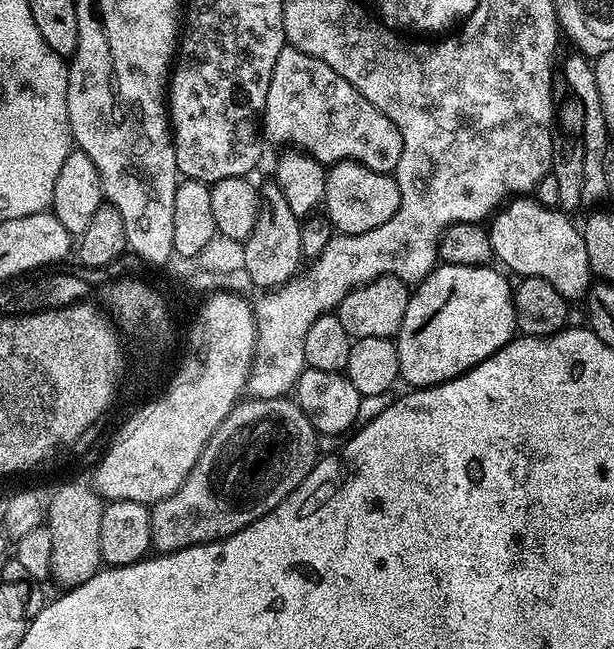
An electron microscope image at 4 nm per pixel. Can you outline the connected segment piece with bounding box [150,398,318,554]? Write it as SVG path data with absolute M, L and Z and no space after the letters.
M248 398L237 403L222 426L218 426L216 433L208 439L207 446L202 450L194 470L190 470L186 482L182 482L182 486L174 490L174 494L151 505L152 548L160 554L177 552L195 544L225 540L238 530L250 526L258 518L274 510L274 506L285 500L304 481L306 474L310 474L318 459L316 440L318 441L316 427L312 425L310 418L306 418L306 414L302 414L295 399Z

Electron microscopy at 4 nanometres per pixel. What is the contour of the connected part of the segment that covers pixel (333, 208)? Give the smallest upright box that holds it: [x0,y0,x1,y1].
[323,162,400,236]

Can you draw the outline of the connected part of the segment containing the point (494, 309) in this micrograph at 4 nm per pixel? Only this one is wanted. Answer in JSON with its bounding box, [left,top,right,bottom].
[395,264,517,389]

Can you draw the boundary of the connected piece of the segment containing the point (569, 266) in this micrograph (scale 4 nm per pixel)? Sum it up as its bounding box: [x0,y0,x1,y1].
[487,198,594,302]

